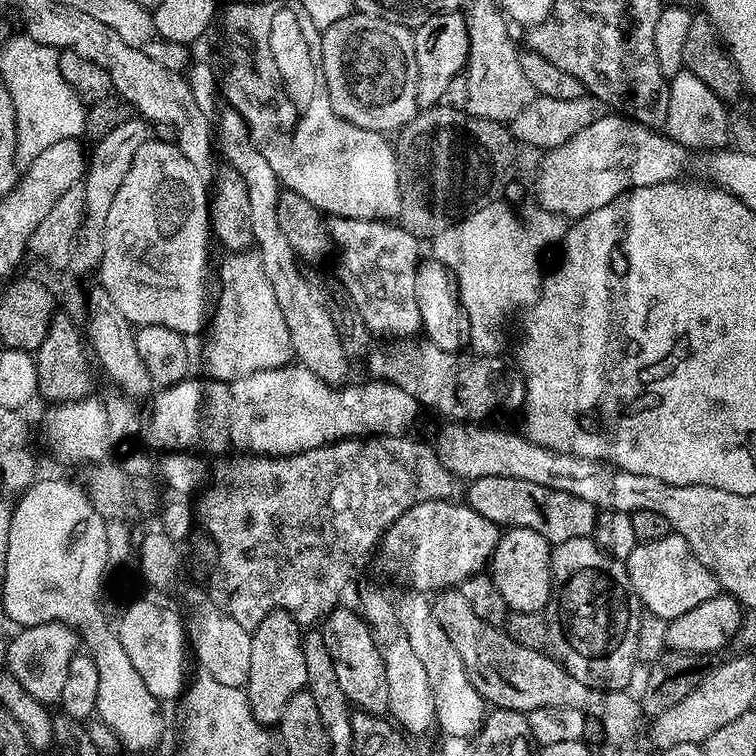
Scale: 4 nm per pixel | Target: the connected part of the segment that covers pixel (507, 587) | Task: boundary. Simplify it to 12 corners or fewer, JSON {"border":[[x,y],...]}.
{"border":[[501,531],[490,575],[511,611],[543,613],[554,596],[553,545]]}

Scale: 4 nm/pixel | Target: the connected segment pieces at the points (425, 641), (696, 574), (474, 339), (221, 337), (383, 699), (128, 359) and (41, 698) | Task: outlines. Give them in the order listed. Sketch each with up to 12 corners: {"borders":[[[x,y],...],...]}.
{"borders":[[[432,600],[395,601],[410,650],[430,678],[445,737],[475,737],[486,701],[434,618]],[[678,535],[637,544],[632,594],[670,621],[722,589]],[[504,202],[435,236],[470,322],[468,348],[501,355],[504,319],[535,304],[540,259],[565,221],[523,224]],[[259,255],[225,257],[201,373],[293,363]],[[363,615],[322,620],[338,686],[353,709],[384,716],[382,654]],[[99,286],[86,296],[86,344],[129,393],[154,383],[133,325]],[[29,624],[6,668],[38,702],[59,701],[78,632]]]}

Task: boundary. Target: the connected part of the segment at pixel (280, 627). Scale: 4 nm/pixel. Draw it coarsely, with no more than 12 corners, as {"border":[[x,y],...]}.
{"border":[[275,608],[251,629],[246,691],[254,718],[279,725],[308,687],[302,626]]}

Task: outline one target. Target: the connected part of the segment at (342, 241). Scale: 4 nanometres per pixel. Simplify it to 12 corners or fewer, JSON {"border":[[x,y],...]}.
{"border":[[331,217],[338,282],[373,337],[421,331],[418,237]]}

